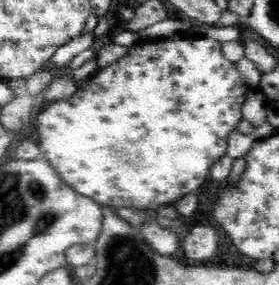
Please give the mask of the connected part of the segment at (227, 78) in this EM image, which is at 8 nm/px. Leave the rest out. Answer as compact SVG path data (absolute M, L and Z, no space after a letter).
M191 31L178 32L165 38L151 41L140 40L123 57L103 69L98 69L84 89L77 89L68 99L54 100L48 107L36 114L34 126L38 128L39 148L43 157L48 157L52 168L62 176L76 193L93 199L96 203L108 207L128 207L135 210L157 209L160 205L172 205L188 193L197 193L198 188L209 178L212 165L219 157L226 154L228 139L242 116L242 106L251 87L246 81L236 62L229 61L222 52L222 42L205 38Z

